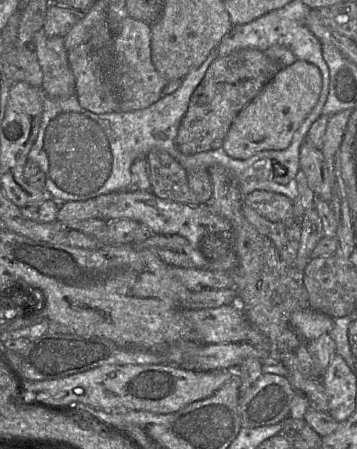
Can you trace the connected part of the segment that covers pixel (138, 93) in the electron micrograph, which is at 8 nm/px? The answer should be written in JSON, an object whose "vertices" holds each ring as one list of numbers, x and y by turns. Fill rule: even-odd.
{"vertices":[[130,16,122,17,114,34,109,23,99,23,91,38,68,51,67,58,80,106,96,114,147,108,163,96,168,83,152,63,150,25]]}

